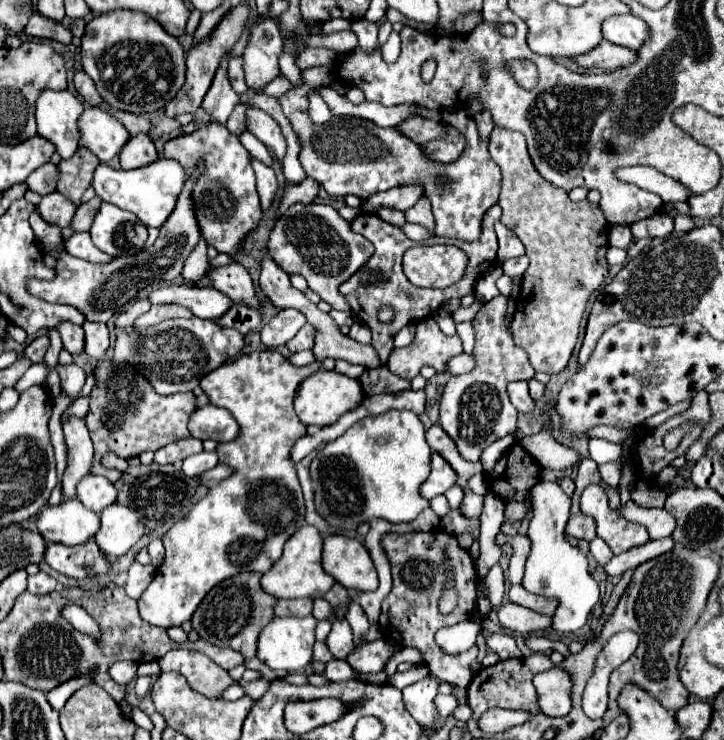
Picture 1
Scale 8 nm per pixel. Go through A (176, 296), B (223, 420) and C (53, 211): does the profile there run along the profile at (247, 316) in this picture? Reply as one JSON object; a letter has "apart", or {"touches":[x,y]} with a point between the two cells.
{"A":{"touches":[224,312]},"B":"apart","C":"apart"}

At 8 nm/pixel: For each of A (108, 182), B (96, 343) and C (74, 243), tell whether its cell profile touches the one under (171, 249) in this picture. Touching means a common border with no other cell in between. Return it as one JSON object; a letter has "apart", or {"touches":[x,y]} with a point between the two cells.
{"A":{"touches":[175,203]},"B":{"touches":[95,321]},"C":{"touches":[87,260]}}

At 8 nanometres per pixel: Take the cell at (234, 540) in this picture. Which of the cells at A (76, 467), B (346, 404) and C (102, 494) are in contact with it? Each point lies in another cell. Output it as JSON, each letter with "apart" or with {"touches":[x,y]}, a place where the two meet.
{"A":"apart","B":{"touches":[294,398]},"C":"apart"}

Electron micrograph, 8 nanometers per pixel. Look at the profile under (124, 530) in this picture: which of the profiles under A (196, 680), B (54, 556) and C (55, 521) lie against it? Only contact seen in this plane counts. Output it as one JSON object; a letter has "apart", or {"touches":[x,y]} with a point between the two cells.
{"A":"apart","B":{"touches":[101,550]},"C":{"touches":[99,526]}}

